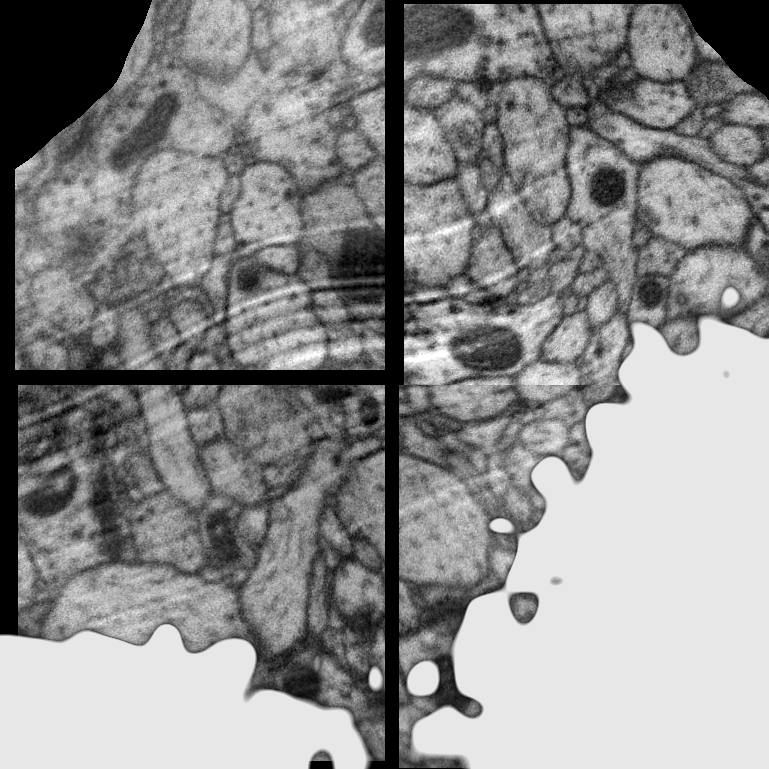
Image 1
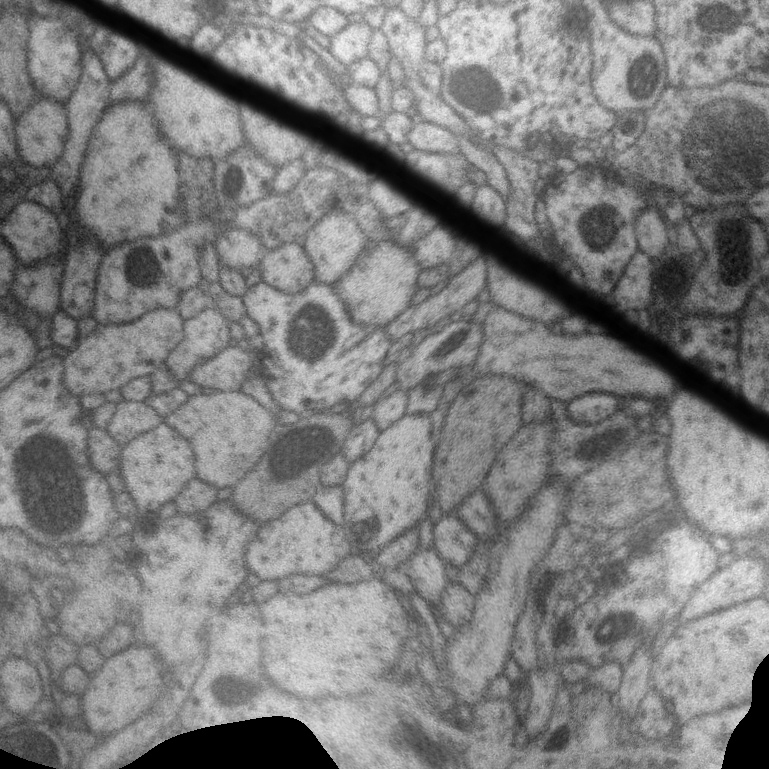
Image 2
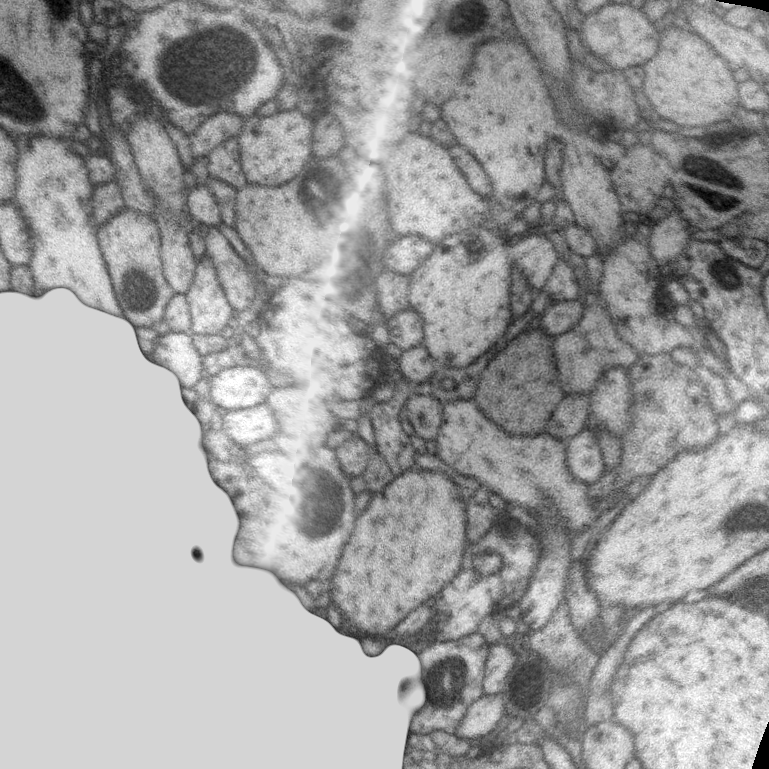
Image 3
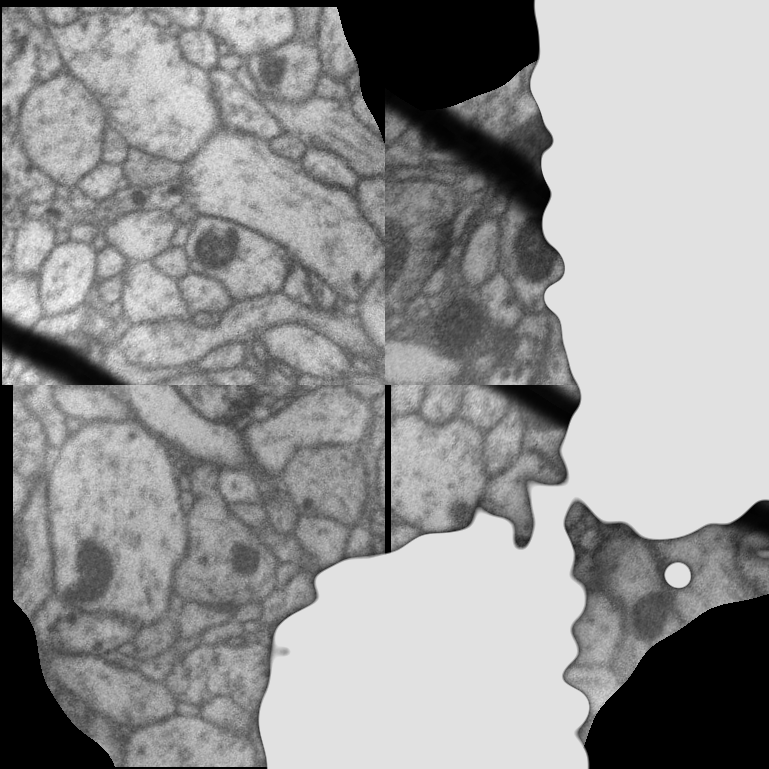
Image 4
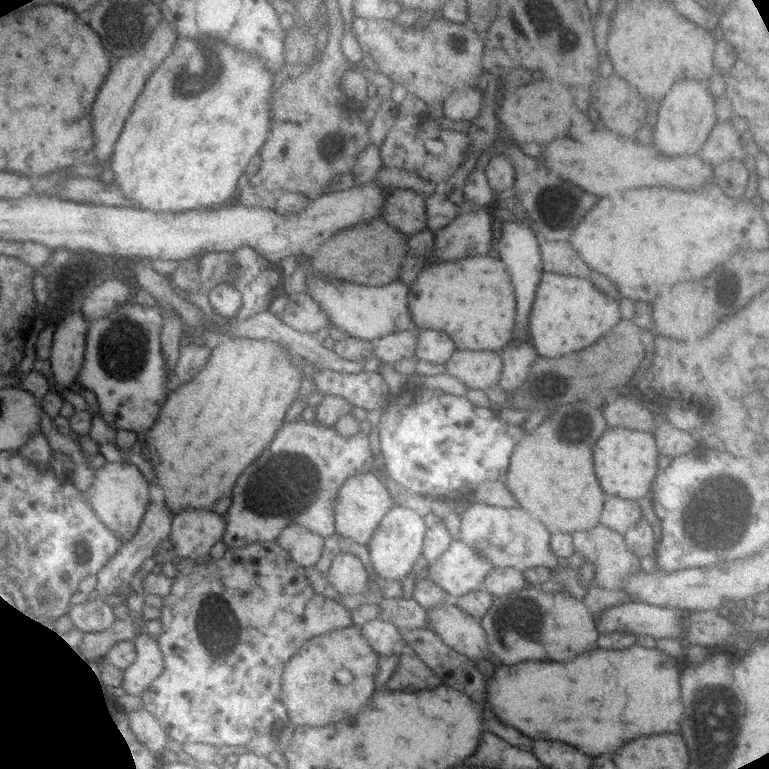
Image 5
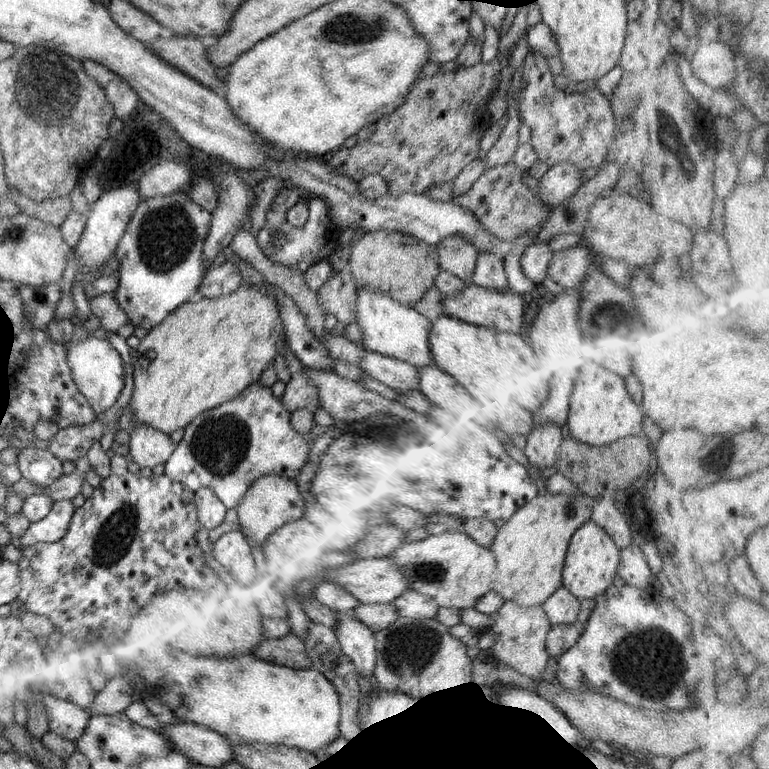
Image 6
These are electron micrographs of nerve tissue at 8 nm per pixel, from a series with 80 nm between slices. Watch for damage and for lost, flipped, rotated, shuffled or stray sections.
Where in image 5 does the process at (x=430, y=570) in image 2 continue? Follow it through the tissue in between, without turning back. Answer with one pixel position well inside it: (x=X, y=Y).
(x=470, y=234)

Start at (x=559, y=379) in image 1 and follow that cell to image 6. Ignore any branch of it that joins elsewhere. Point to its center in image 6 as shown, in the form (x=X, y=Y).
(x=235, y=554)

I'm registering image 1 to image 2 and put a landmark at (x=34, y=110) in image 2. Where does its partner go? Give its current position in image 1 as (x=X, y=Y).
(x=766, y=146)

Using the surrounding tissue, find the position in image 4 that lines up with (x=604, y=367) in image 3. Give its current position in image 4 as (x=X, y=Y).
(x=292, y=548)

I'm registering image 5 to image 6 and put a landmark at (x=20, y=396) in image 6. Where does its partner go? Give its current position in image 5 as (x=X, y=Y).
(x=48, y=558)

